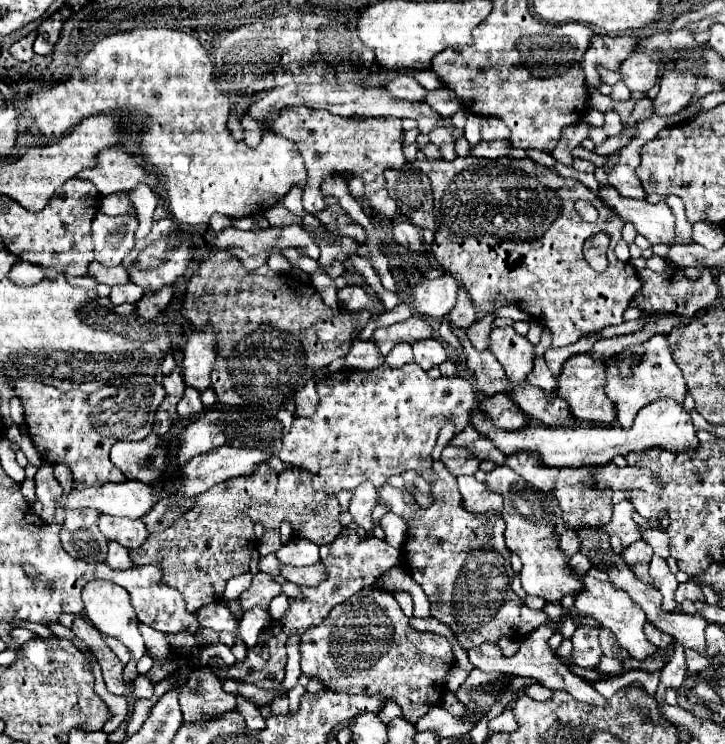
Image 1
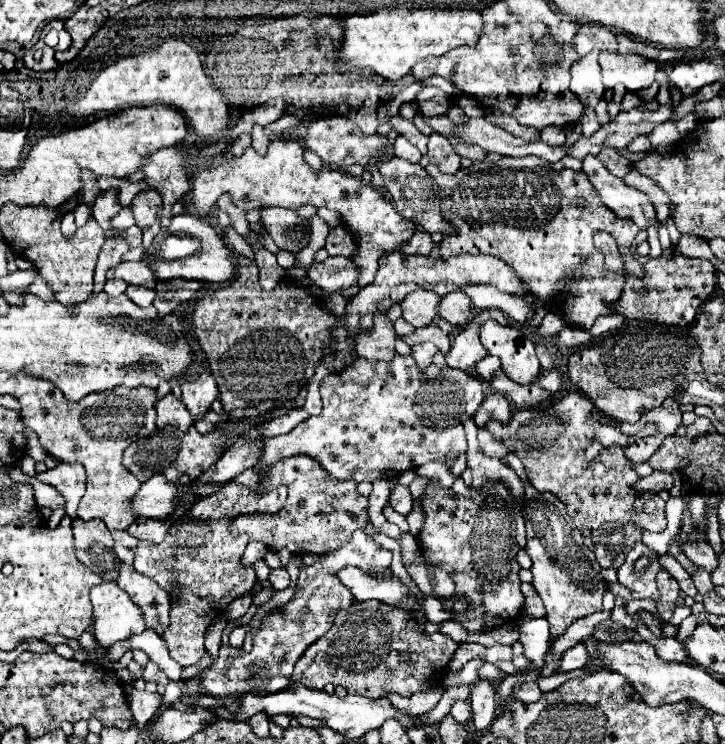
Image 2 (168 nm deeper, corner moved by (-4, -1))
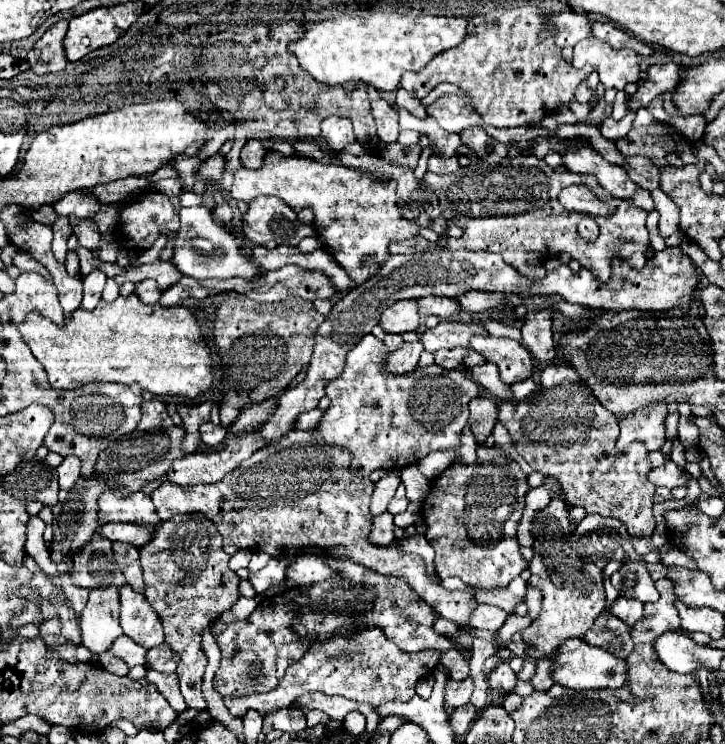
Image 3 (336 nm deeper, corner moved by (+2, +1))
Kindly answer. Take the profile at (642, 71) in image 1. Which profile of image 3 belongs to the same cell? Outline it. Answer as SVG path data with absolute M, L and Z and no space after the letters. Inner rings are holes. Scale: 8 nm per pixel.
M589 37L579 41L573 49L573 67L583 67L589 63L605 87L625 89L627 83L641 79L639 55L633 49L613 49L609 43Z

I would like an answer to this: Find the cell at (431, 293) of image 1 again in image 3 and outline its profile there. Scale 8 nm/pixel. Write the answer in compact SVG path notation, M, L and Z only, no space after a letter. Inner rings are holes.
M415 299L397 301L395 305L383 311L379 325L387 333L405 333L421 329L421 315L417 309L417 301Z

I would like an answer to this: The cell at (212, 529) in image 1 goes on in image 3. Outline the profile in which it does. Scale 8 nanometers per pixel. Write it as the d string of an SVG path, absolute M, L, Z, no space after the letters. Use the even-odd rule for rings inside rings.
M139 549L139 559L145 579L145 597L159 613L165 629L165 645L179 653L177 675L185 703L191 709L207 709L201 695L201 679L207 665L201 651L201 633L239 599L239 577L229 569L229 555L223 549L209 549L209 553L203 553L203 561L197 549L185 553L185 557L173 557L173 553L143 553L143 549Z

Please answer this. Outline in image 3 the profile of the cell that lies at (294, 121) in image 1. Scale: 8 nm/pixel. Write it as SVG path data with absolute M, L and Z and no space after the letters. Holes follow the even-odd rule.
M331 115L321 121L321 141L329 147L329 151L339 153L345 145L351 145L357 141L353 135L353 123L351 119L343 119L337 115Z

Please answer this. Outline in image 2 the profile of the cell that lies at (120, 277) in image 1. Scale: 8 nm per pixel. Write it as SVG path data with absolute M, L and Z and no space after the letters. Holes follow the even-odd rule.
M143 261L121 262L113 269L128 269L125 280L129 285L143 285L143 287L151 287L151 289L155 289L155 285L157 285L157 275L149 267L149 263L143 263Z

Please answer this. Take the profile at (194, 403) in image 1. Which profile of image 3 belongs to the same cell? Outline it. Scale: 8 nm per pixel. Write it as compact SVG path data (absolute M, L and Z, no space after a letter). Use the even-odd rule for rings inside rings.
M207 421L207 423L201 425L201 441L203 441L205 445L215 445L217 441L223 441L225 433L227 433L225 427L213 425L211 421Z

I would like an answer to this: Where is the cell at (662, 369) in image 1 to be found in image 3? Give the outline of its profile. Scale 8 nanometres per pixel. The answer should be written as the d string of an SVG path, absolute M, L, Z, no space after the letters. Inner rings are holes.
M649 405L649 409L628 415L620 423L620 435L616 447L625 451L635 442L643 443L647 451L657 451L665 443L665 417L667 405Z

